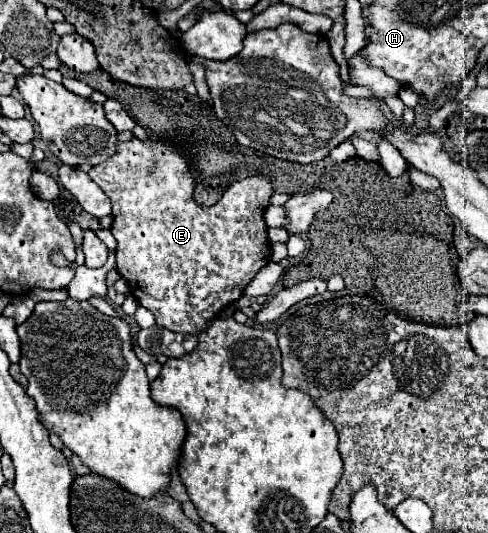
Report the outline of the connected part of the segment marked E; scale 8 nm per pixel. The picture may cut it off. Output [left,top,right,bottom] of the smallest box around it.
[89,139,273,335]

